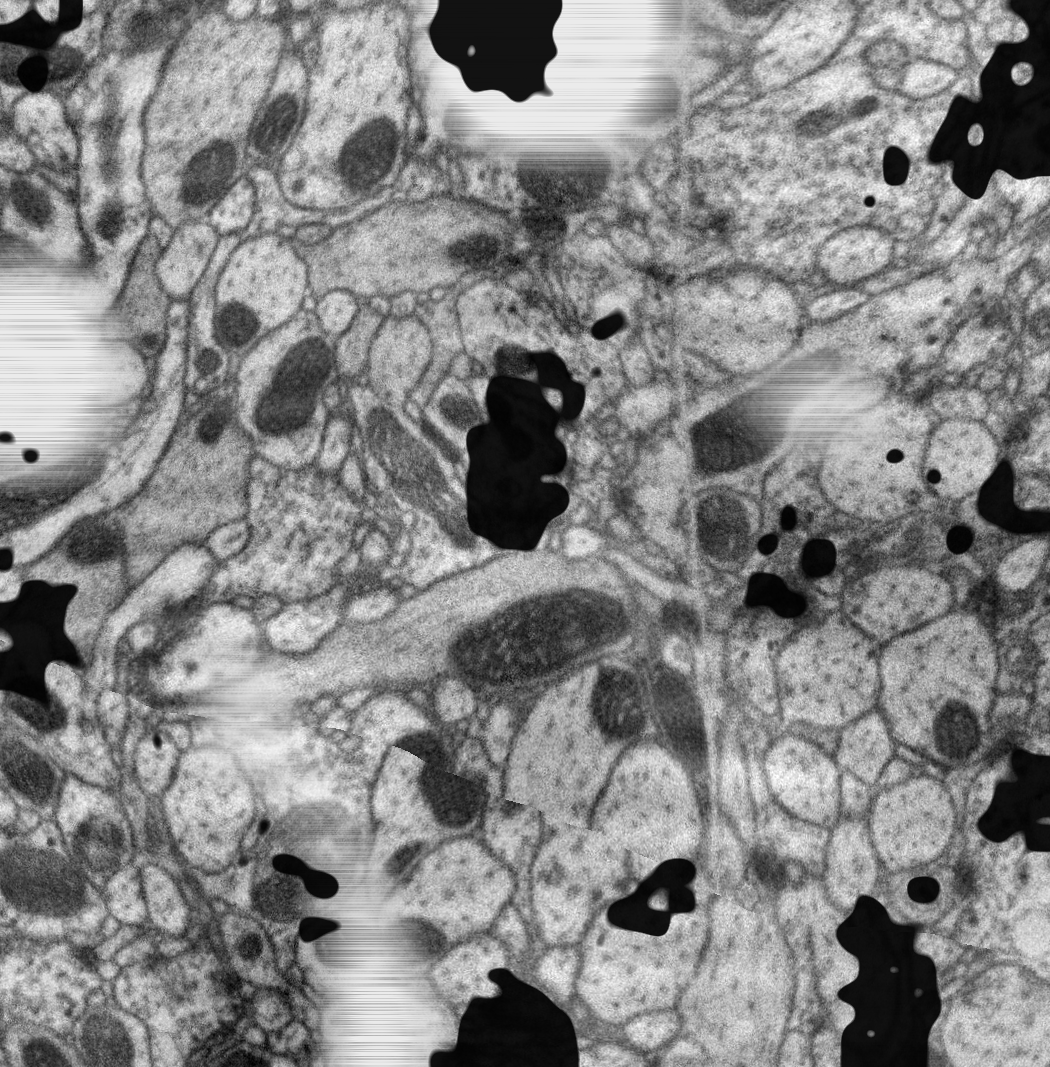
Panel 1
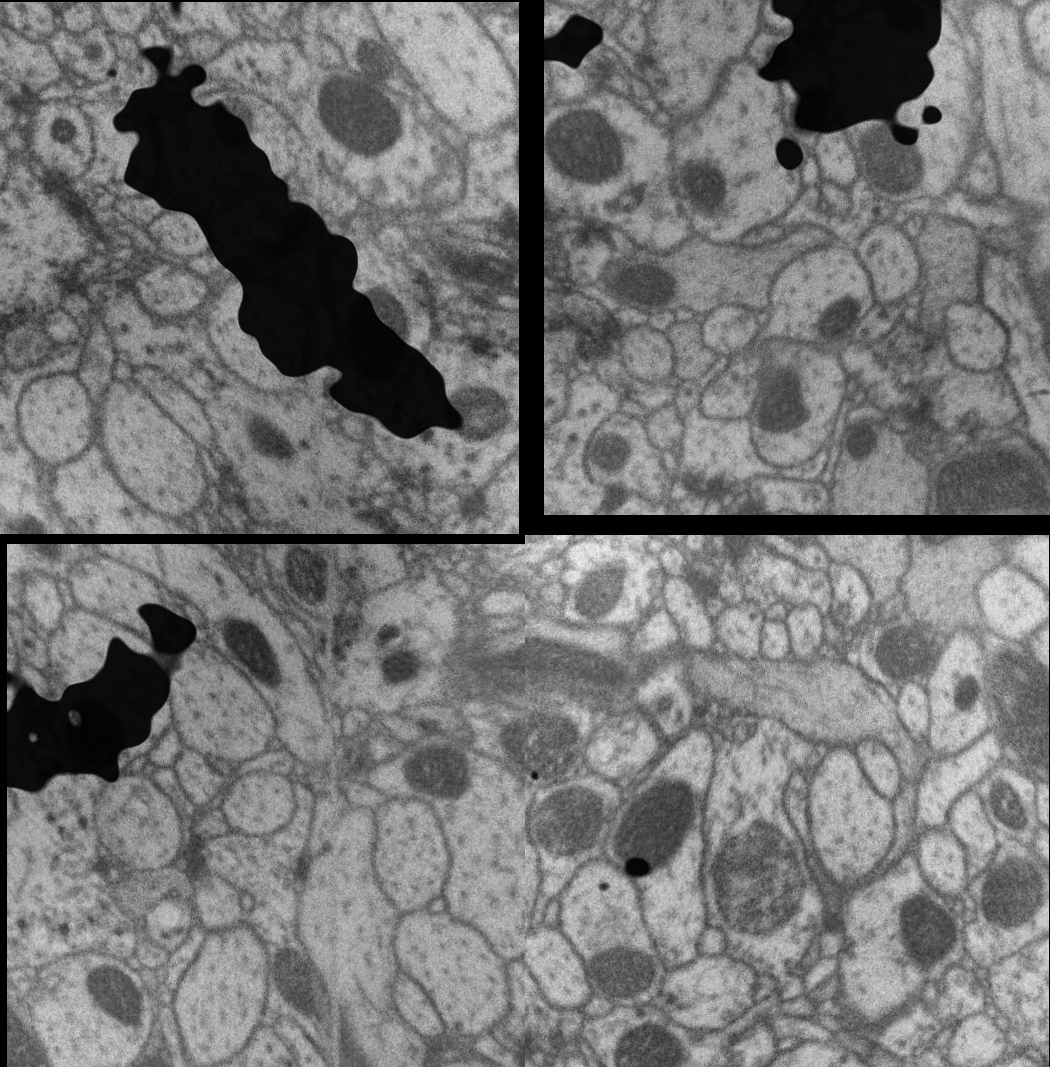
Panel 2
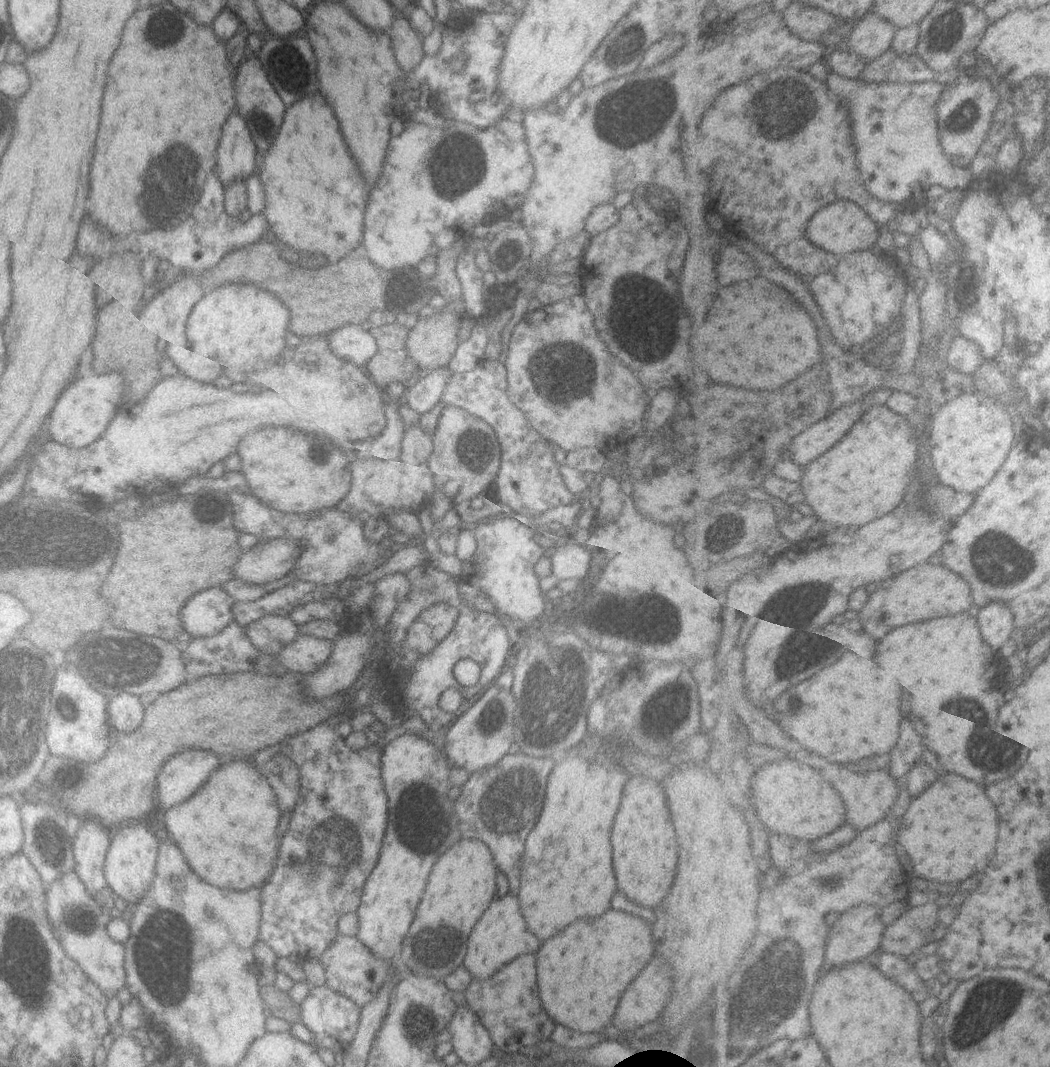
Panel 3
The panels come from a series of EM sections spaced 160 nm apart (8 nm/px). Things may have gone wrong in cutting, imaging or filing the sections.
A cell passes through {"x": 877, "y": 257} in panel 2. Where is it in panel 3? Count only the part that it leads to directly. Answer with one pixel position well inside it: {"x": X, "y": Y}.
{"x": 160, "y": 325}

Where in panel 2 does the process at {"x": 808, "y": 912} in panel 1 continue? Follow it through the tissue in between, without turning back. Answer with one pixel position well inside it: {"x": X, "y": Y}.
{"x": 218, "y": 1003}

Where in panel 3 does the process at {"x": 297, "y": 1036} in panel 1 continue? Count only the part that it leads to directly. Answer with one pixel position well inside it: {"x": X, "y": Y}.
{"x": 333, "y": 1019}

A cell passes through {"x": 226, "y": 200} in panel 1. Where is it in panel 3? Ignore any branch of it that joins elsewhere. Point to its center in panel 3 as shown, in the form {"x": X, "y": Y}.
{"x": 235, "y": 157}

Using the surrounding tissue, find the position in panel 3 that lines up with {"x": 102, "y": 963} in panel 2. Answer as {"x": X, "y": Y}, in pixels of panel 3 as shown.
{"x": 995, "y": 976}

